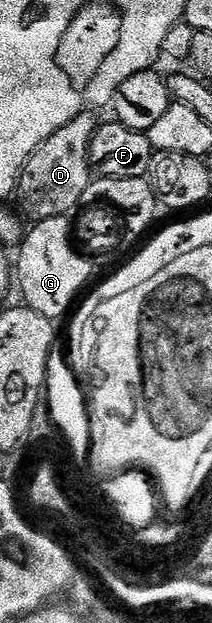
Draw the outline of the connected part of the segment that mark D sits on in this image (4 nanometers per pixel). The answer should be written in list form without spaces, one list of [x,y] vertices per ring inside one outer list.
[[[84,110],[73,118],[73,122],[65,122],[57,134],[51,134],[37,146],[34,154],[27,157],[25,166],[19,175],[17,201],[23,207],[22,215],[31,222],[67,216],[74,208],[78,209],[83,202],[85,190],[90,186],[93,173],[89,162],[89,146],[93,142],[93,134],[97,127],[90,111]]]

